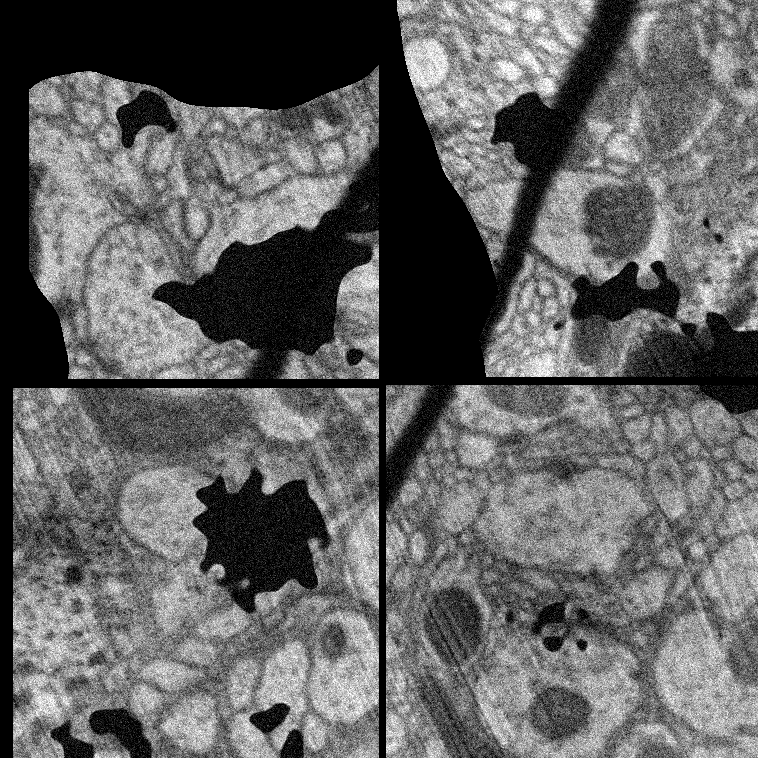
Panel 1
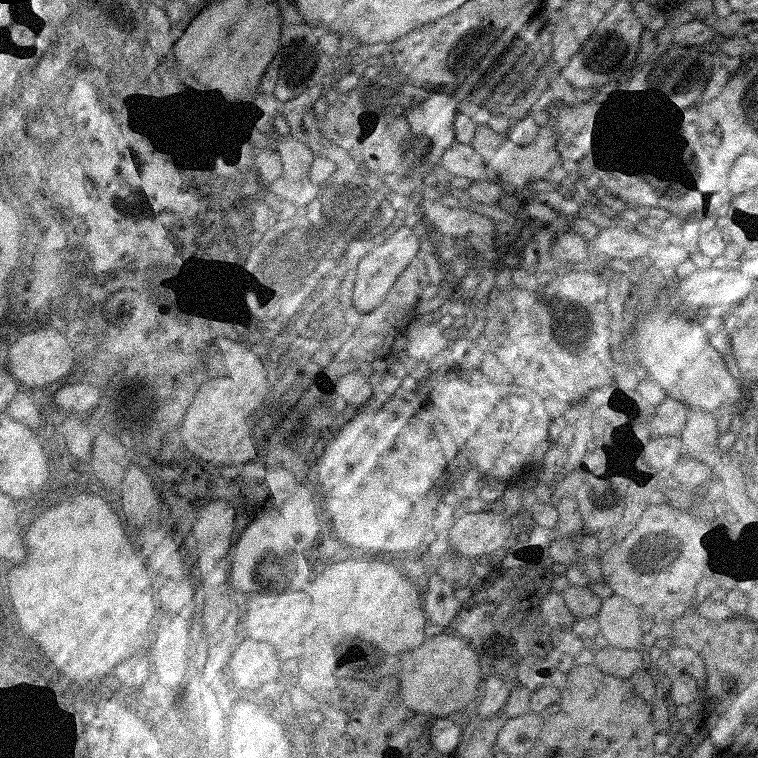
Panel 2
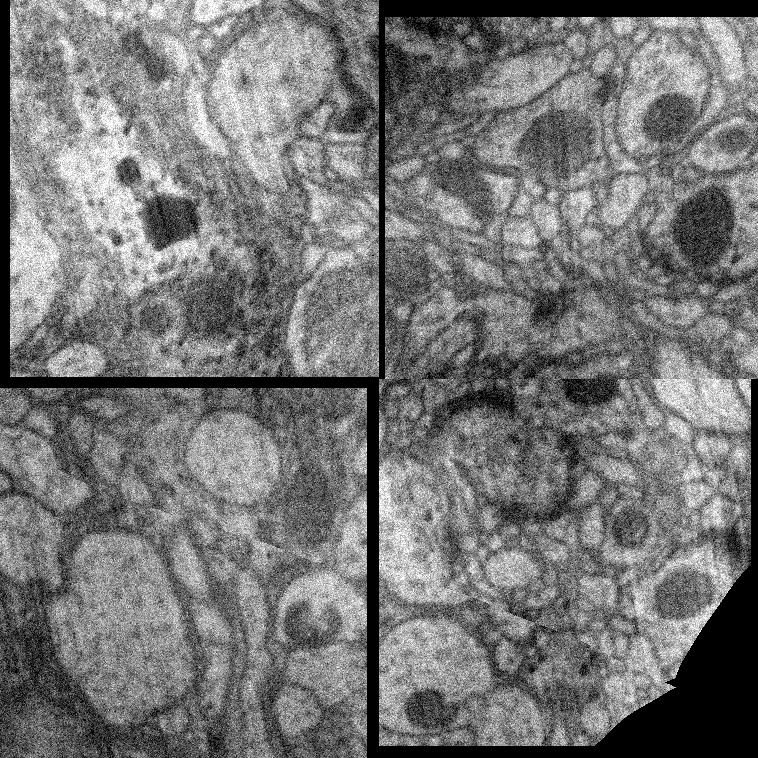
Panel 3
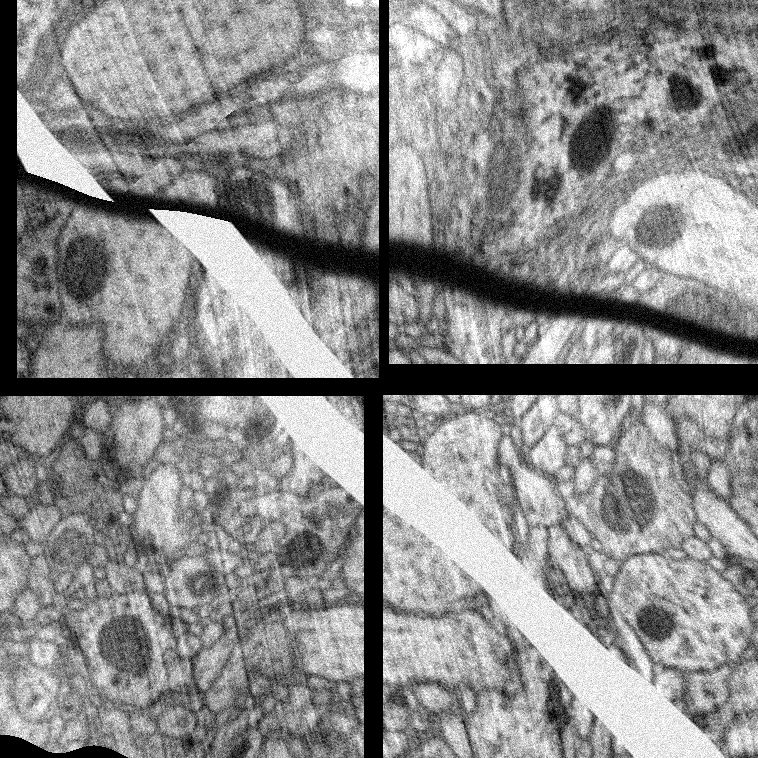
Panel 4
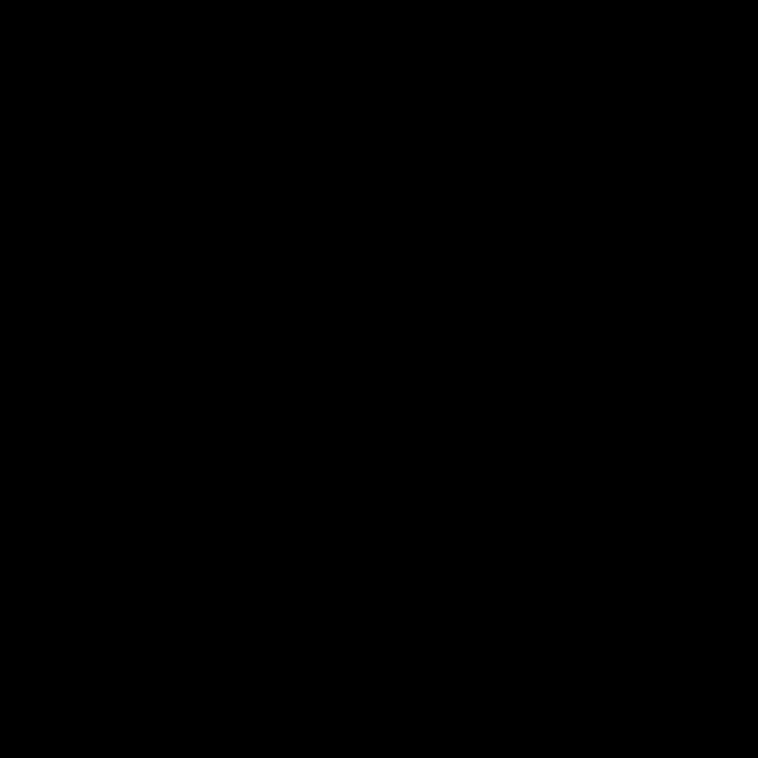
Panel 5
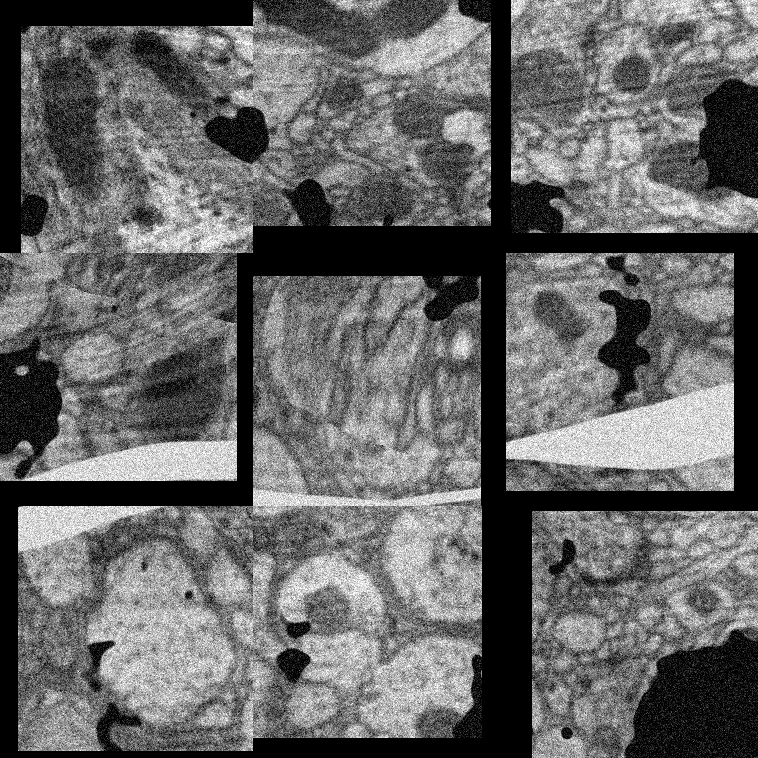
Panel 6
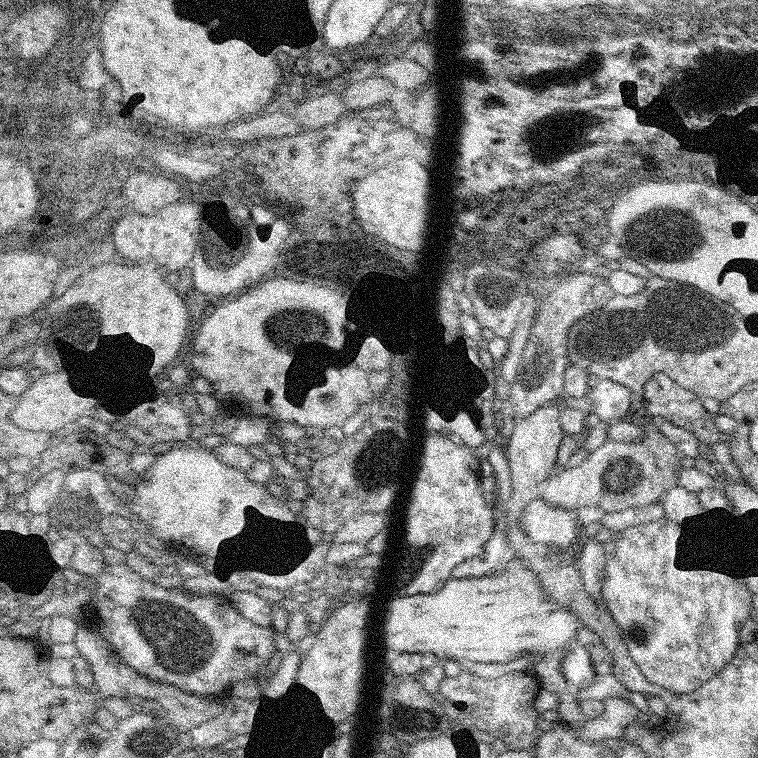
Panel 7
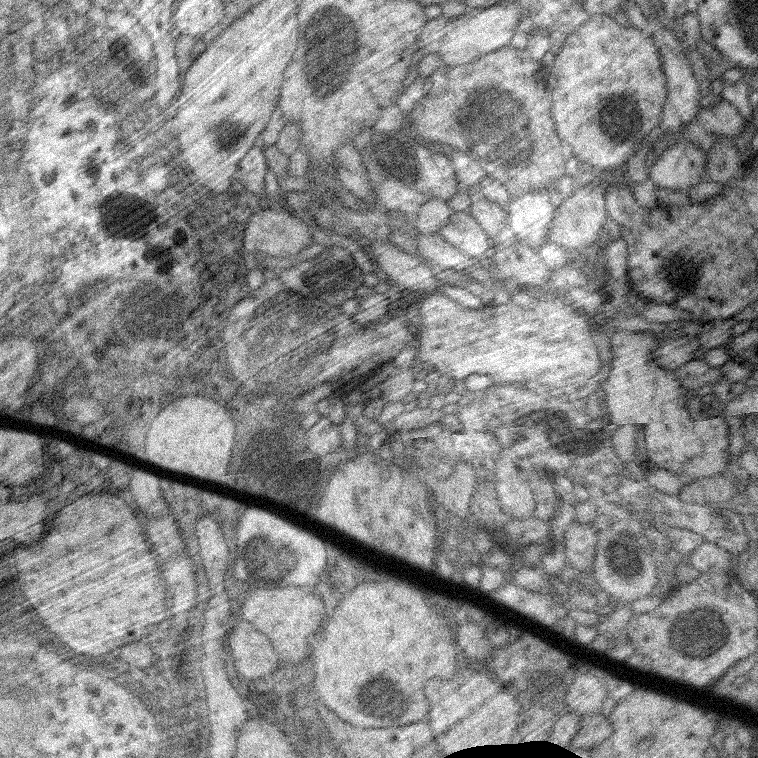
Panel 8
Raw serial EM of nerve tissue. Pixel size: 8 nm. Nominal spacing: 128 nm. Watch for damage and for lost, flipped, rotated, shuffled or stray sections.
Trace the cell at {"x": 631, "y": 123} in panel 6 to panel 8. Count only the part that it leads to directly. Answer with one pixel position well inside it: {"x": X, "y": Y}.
{"x": 578, "y": 221}

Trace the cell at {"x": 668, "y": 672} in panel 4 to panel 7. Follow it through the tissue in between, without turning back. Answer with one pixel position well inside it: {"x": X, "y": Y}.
{"x": 619, "y": 713}

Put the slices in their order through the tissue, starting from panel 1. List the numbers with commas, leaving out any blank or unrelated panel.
1, 7, 4, 8, 3, 2, 6

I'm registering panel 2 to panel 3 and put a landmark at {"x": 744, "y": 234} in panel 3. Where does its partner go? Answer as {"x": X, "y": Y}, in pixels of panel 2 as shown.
{"x": 705, "y": 169}

